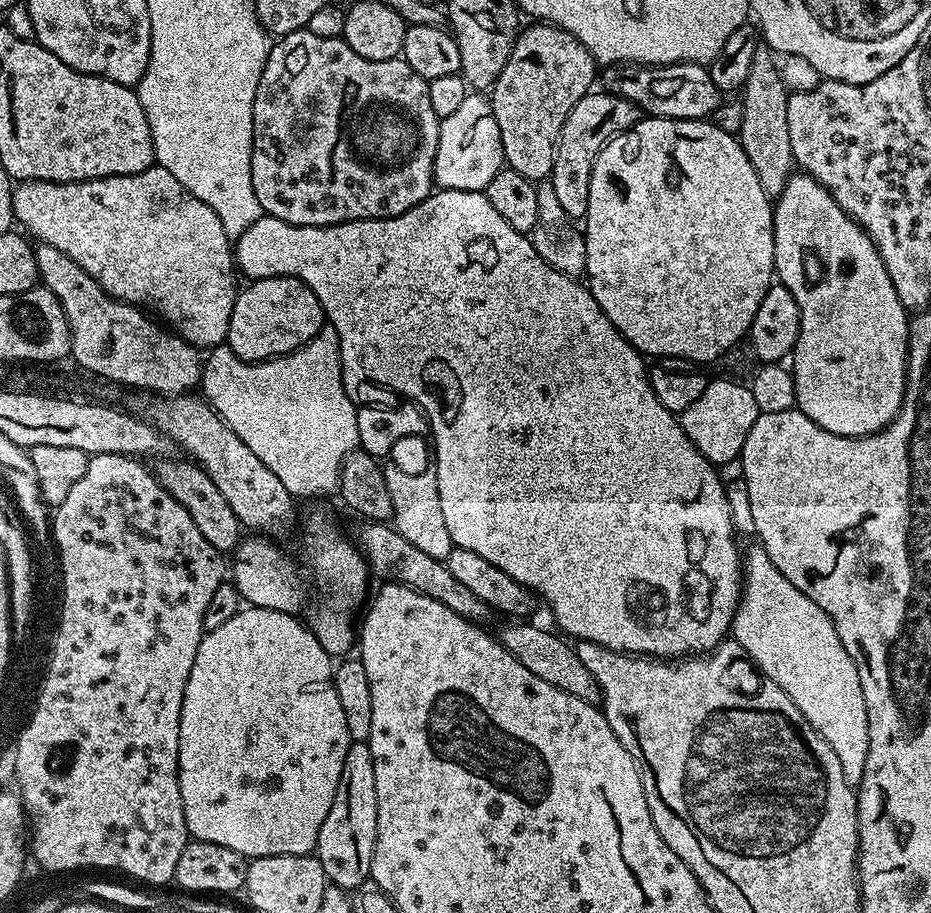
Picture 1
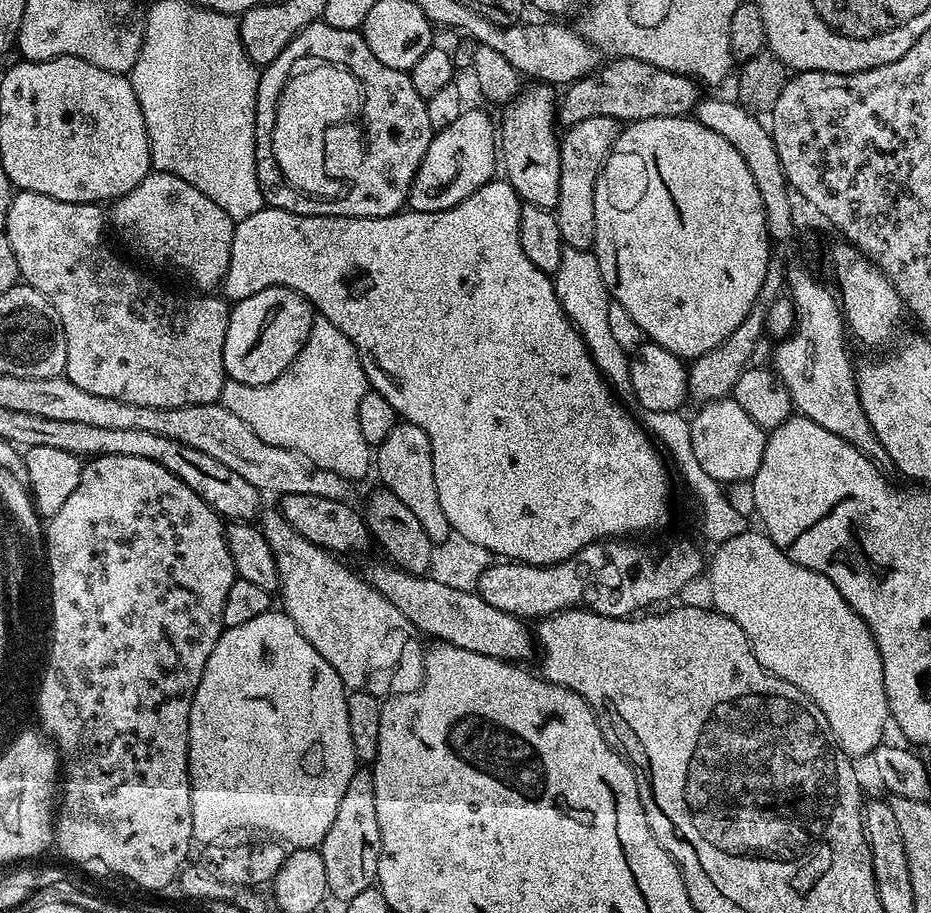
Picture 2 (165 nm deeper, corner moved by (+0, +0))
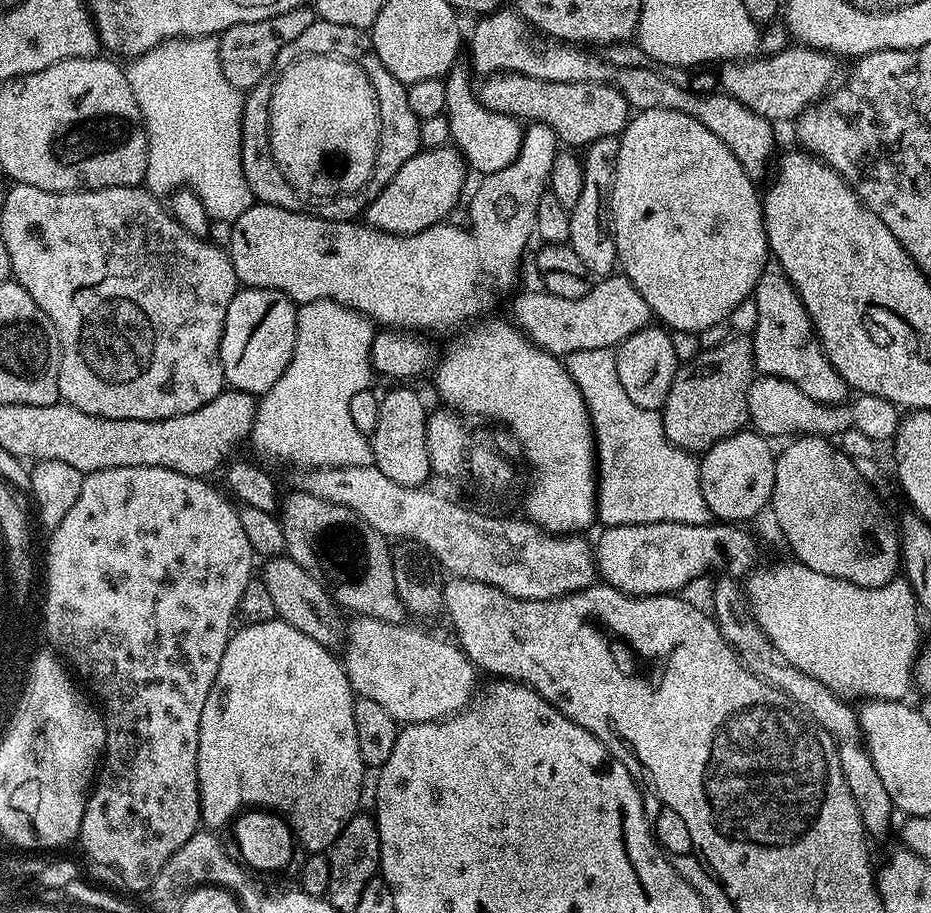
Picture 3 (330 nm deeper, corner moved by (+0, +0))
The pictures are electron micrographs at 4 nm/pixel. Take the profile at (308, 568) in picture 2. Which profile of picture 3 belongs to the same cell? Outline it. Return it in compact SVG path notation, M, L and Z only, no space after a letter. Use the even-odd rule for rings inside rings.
M353 615L351 619L346 624L342 663L352 691L357 697L365 696L370 698L370 702L378 702L378 706L384 707L401 725L443 720L468 707L478 688L478 669L451 639L439 640L428 632L408 628L407 623L387 624L378 618L358 615Z

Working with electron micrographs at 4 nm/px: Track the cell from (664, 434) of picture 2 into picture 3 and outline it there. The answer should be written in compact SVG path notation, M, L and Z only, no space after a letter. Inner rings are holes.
M603 348L602 350L575 352L563 357L563 361L564 368L570 374L570 378L574 378L574 382L586 402L586 410L590 414L590 422L592 423L592 436L596 440L596 508L599 523L602 522L601 525L603 527L610 528L617 528L618 525L648 525L654 522L678 522L684 525L704 525L711 523L714 517L706 504L706 498L702 495L699 459L686 449L680 449L678 446L672 444L670 438L666 436L666 430L663 429L663 418L660 412L642 410L642 406L638 406L627 396L626 389L623 388L621 380L618 379L618 362L616 361L615 351L611 348Z

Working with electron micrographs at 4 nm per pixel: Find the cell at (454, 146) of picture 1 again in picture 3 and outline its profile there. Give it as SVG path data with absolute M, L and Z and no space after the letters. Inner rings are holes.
M455 146L424 148L386 182L386 186L364 209L362 216L369 228L377 228L390 234L409 236L418 234L430 226L447 221L452 207L464 192L464 170L466 163L463 154Z

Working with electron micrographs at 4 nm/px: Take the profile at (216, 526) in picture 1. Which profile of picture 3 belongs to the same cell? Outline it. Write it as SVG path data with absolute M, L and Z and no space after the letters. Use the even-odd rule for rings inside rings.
M287 554L265 559L263 564L262 579L274 602L277 617L294 626L294 630L302 630L306 638L314 638L314 642L323 648L339 649L344 643L346 632L342 620L340 624L342 609L331 594L318 582L314 582L314 578L310 578L310 574L306 574L306 570L302 570L302 566L298 566L298 562L291 560Z

